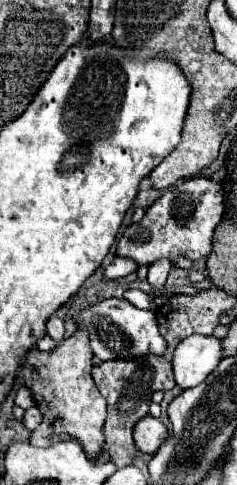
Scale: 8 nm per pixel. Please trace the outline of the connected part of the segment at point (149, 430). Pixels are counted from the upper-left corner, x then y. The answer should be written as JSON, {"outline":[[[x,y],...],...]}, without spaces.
{"outline":[[[150,415],[138,421],[134,427],[134,445],[142,453],[154,455],[158,447],[166,441],[166,437],[168,437],[166,425],[160,419],[150,417]]]}

